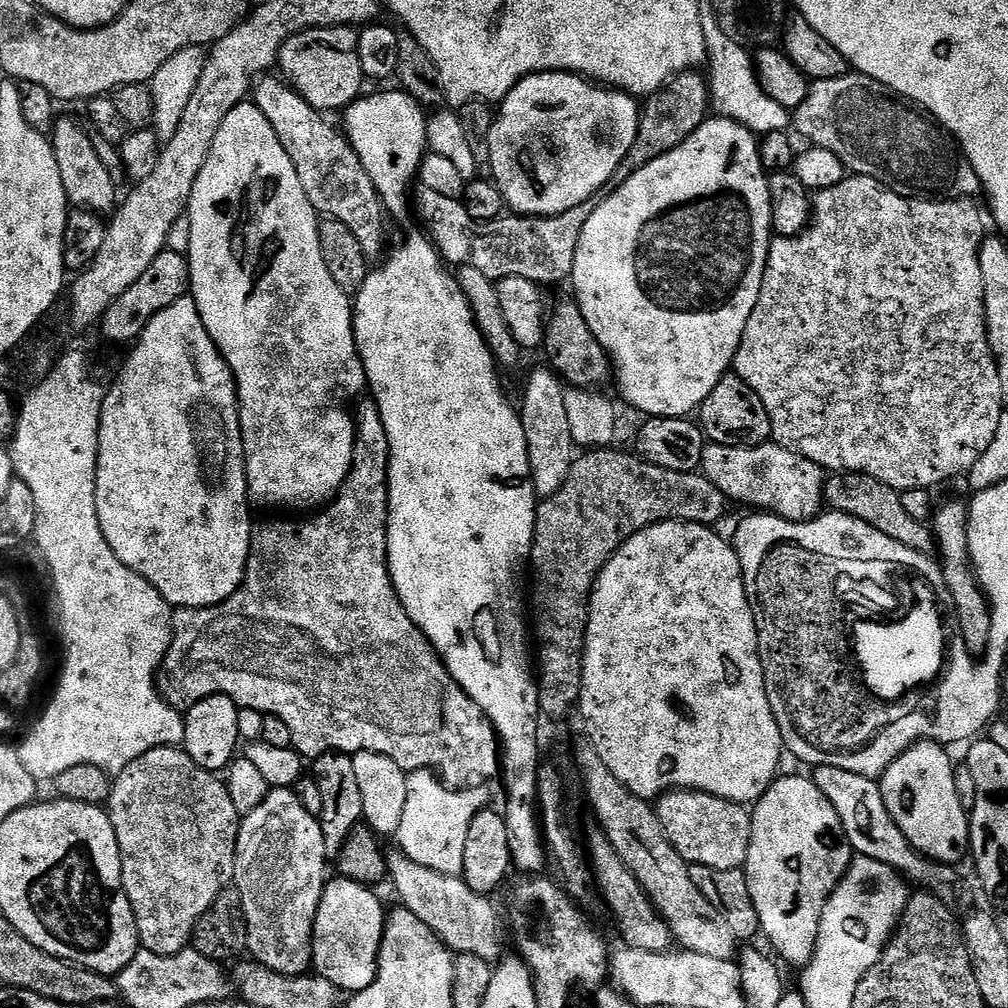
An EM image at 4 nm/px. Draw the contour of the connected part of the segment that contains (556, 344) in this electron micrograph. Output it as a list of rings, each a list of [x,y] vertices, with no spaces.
[[[575,299],[564,300],[556,309],[551,309],[544,326],[542,352],[548,355],[547,363],[565,385],[574,388],[595,389],[610,376],[608,352],[594,338],[579,303]]]

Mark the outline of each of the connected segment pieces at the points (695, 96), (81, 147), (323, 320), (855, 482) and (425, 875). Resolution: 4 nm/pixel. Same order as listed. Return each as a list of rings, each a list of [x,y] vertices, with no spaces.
[[[696,70],[673,76],[663,88],[643,101],[640,132],[636,135],[637,145],[640,146],[633,148],[630,153],[631,167],[638,169],[663,152],[677,148],[690,134],[694,134],[696,127],[705,120],[709,112],[710,97],[705,77]]]
[[[57,119],[52,128],[50,143],[54,150],[54,158],[58,162],[58,174],[62,174],[64,195],[69,205],[87,208],[97,214],[111,213],[117,207],[116,184],[112,181],[112,172],[104,165],[104,156],[94,150],[94,142],[90,142],[88,132],[80,129],[72,120]]]
[[[254,102],[235,104],[226,114],[226,118],[222,118],[222,126],[218,126],[218,134],[214,134],[210,154],[202,168],[198,170],[198,176],[186,205],[186,218],[187,216],[186,255],[190,295],[198,306],[198,314],[210,338],[216,343],[216,348],[230,366],[232,377],[236,380],[236,399],[240,401],[240,429],[244,439],[244,465],[248,475],[248,495],[255,503],[257,500],[260,504],[273,504],[276,508],[319,509],[332,500],[352,468],[357,431],[350,405],[365,391],[368,375],[364,373],[364,363],[356,348],[353,301],[349,293],[343,292],[338,282],[330,278],[330,270],[326,270],[326,258],[322,258],[322,246],[318,238],[320,220],[316,207],[312,205],[310,198],[306,198],[306,190],[302,190],[302,182],[298,182],[298,170],[294,170],[294,162],[290,162],[290,154],[286,154],[286,146],[282,146],[278,134],[274,134],[274,126],[270,126],[266,114],[262,114],[262,110],[258,110]]]
[[[845,472],[832,474],[827,477],[828,485],[822,488],[822,496],[828,499],[827,507],[834,512],[841,512],[847,516],[858,518],[874,530],[889,536],[894,542],[902,542],[915,552],[931,553],[934,548],[932,529],[927,523],[924,524],[918,517],[912,516],[910,509],[904,505],[905,497],[896,489],[886,486],[886,482],[878,482],[878,478],[864,476],[860,472]]]
[[[389,851],[387,879],[392,880],[396,892],[400,895],[399,903],[407,908],[423,923],[434,930],[434,934],[453,953],[474,954],[489,962],[501,959],[500,924],[496,921],[496,908],[488,896],[478,894],[466,886],[459,876],[447,876],[438,870],[411,860],[405,852]]]

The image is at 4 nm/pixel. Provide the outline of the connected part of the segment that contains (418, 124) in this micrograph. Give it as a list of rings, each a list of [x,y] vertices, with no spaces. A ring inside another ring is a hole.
[[[399,91],[361,95],[342,112],[342,131],[358,154],[366,174],[370,174],[370,182],[374,182],[374,190],[380,195],[385,213],[396,220],[402,219],[407,212],[409,215],[408,186],[417,179],[420,159],[428,148],[425,109],[409,92]]]

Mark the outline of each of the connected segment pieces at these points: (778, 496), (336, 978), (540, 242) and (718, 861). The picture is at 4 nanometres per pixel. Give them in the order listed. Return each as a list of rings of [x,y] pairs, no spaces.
[[[775,442],[722,445],[709,443],[700,458],[702,475],[729,501],[749,504],[749,509],[781,516],[784,520],[795,520],[808,508],[808,496],[817,495],[818,488],[804,480],[796,480],[796,456],[779,448]]]
[[[341,876],[335,879],[325,883],[315,914],[312,966],[315,973],[331,982],[335,989],[355,994],[370,986],[376,977],[387,913],[371,887]]]
[[[417,187],[415,192],[414,216],[416,212],[417,218],[424,223],[423,231],[449,265],[469,264],[493,282],[503,276],[517,276],[549,286],[571,277],[578,238],[586,219],[580,208],[571,208],[556,216],[505,214],[493,220],[479,220],[466,214],[460,200],[422,187]]]
[[[669,790],[655,801],[654,807],[666,838],[688,864],[701,864],[718,870],[743,865],[752,837],[752,818],[745,805],[700,791]]]

